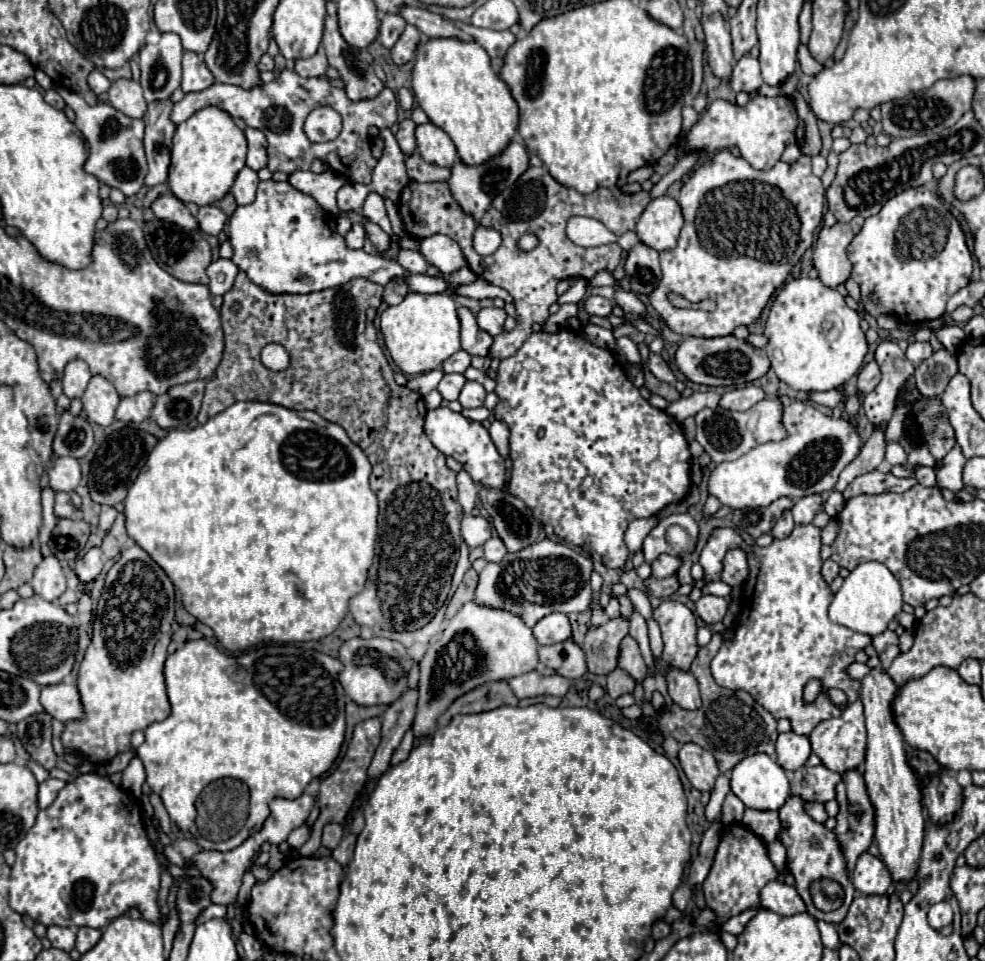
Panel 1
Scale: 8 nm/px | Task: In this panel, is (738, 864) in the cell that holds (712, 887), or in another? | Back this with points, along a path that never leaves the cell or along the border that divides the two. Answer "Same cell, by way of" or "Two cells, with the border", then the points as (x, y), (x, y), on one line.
Same cell, by way of (727, 876)

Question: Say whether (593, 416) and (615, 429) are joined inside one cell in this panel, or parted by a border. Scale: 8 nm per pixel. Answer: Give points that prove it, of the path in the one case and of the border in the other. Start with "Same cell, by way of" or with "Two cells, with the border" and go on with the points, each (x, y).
Same cell, by way of (603, 417), (611, 430)

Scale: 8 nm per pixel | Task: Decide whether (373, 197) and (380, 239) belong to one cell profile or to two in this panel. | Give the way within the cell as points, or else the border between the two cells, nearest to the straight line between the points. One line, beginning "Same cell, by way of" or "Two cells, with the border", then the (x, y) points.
Two cells, with the border (360, 217), (368, 218), (374, 224), (378, 224), (388, 236), (391, 236), (392, 242)

